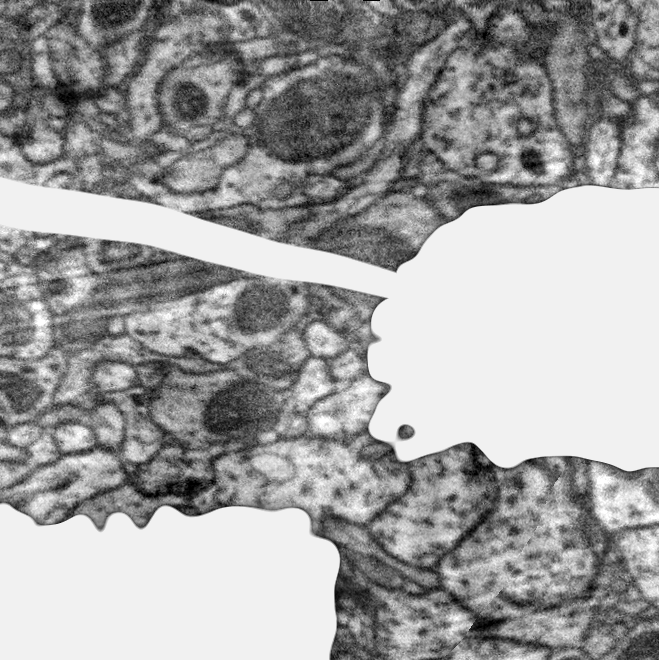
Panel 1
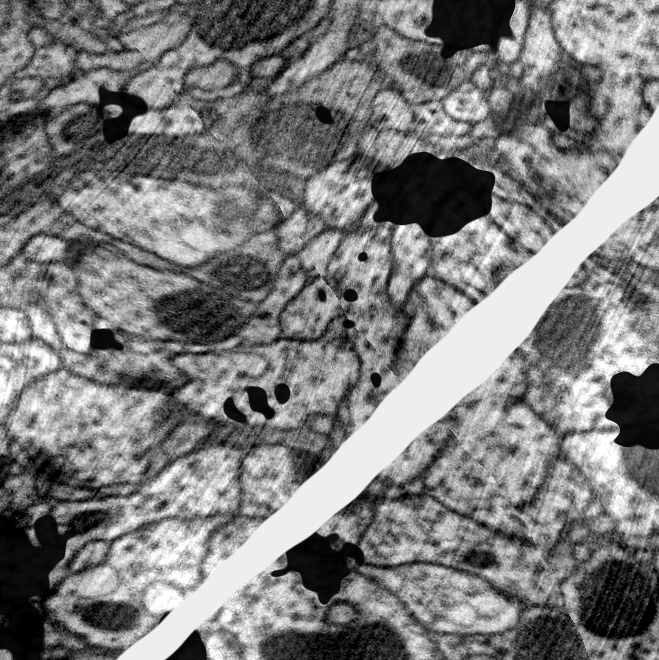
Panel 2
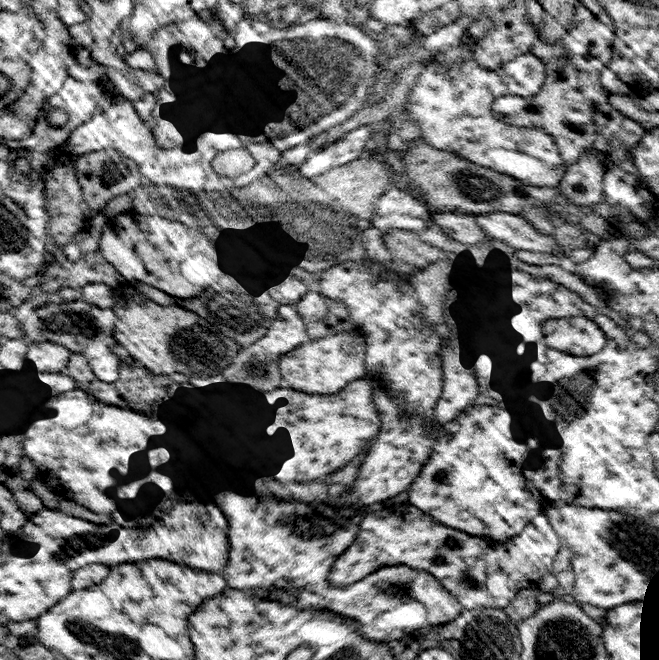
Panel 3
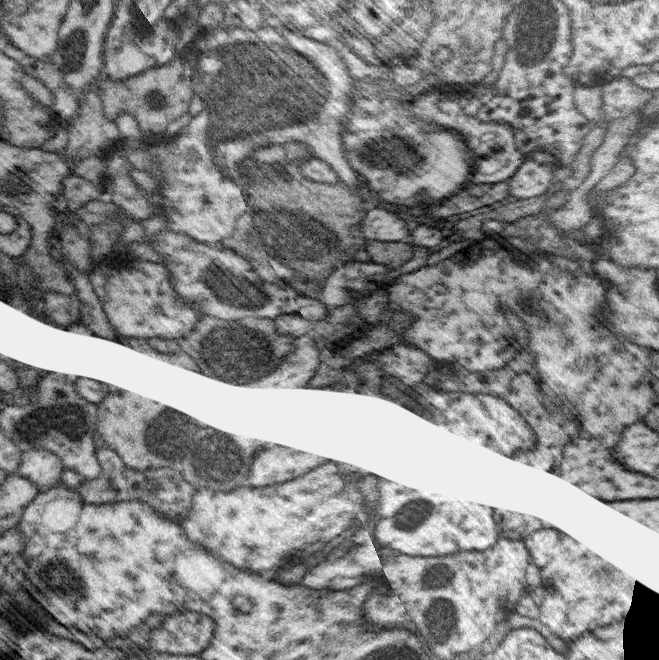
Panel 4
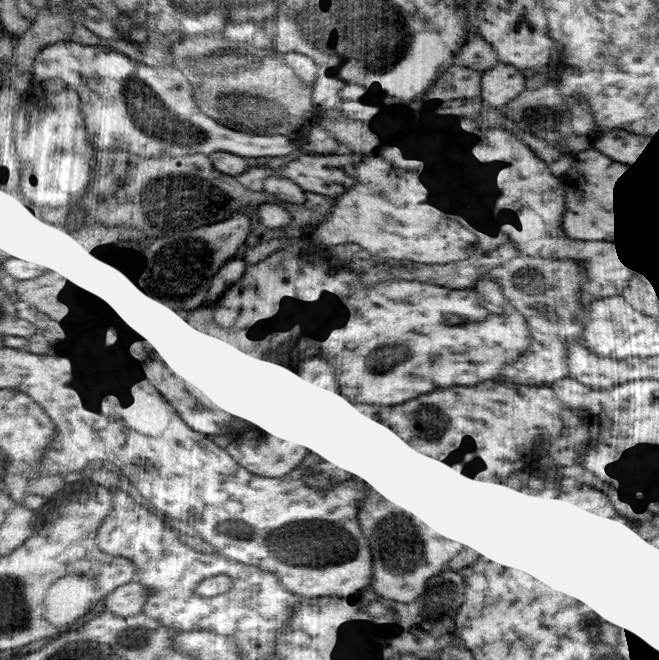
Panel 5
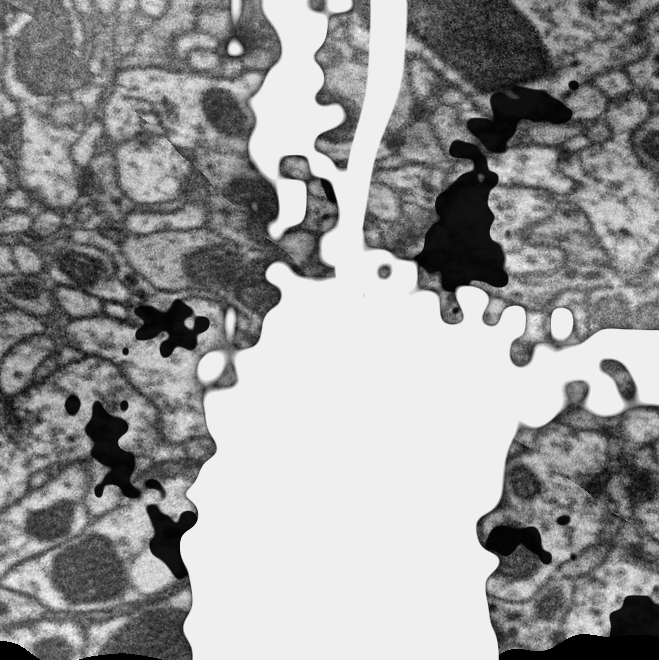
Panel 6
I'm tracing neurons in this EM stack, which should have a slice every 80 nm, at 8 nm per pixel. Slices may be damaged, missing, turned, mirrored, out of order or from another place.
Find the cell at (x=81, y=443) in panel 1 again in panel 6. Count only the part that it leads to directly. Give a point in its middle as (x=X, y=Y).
(x=73, y=303)

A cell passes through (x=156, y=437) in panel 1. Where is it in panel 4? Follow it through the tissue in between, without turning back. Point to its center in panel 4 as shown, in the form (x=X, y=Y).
(x=60, y=417)

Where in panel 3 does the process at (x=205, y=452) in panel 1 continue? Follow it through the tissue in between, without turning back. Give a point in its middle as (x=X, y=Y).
(x=139, y=389)

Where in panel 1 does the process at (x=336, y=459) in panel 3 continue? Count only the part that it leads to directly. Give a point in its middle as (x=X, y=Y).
(x=264, y=499)

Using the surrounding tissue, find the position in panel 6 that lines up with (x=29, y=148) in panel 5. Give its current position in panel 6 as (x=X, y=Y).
(x=134, y=166)

